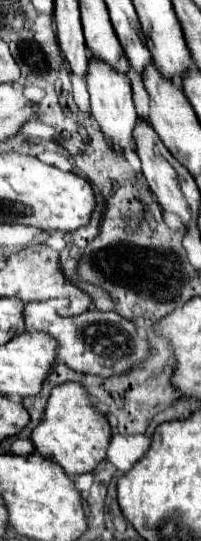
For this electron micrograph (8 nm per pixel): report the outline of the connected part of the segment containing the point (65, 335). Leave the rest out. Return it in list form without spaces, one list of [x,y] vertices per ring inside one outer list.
[[[40,301],[28,303],[24,309],[26,331],[44,331],[58,339],[58,359],[66,363],[70,369],[80,373],[90,373],[98,377],[112,377],[130,371],[134,365],[142,363],[150,353],[150,343],[146,337],[140,337],[136,325],[130,319],[114,311],[84,311],[74,317],[60,317],[58,315],[60,301]]]

